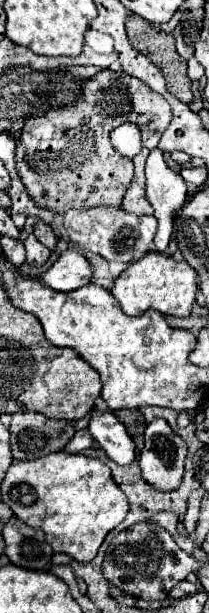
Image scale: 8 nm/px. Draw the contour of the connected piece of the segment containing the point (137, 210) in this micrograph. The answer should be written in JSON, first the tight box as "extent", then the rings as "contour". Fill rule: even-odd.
{"extent":[121,148,153,214],"contour":[[[143,148],[135,158],[133,158],[133,164],[135,164],[135,176],[123,196],[123,204],[121,208],[131,212],[131,214],[153,214],[151,210],[151,204],[147,202],[147,196],[145,196],[145,174],[143,174],[143,168],[145,168],[145,158],[149,156],[149,150]]]}

